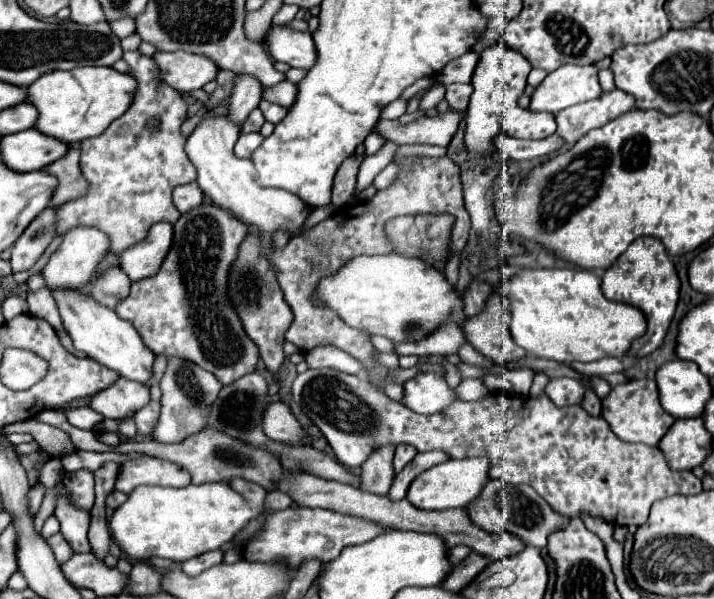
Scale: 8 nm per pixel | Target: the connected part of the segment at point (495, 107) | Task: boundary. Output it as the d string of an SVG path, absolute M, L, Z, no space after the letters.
M499 42L495 46L489 46L481 58L479 64L473 72L473 94L471 94L471 102L465 110L465 148L467 152L473 152L475 158L483 158L483 156L491 156L497 152L495 146L495 136L503 134L501 128L501 116L517 106L517 100L521 98L525 86L527 86L527 74L531 72L529 64L525 64L525 58L517 56L517 52L509 50L505 42Z

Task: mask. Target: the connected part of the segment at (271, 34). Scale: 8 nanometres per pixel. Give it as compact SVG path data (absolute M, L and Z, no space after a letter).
M271 26L265 34L265 46L273 60L285 62L293 68L309 70L315 64L315 46L311 34L285 26Z

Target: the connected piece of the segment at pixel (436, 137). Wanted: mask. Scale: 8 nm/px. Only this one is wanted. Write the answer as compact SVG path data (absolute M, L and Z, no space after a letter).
M449 108L447 112L439 112L437 116L421 116L415 122L403 126L397 120L379 120L375 130L385 138L397 144L437 144L447 146L453 134L459 128L463 114L459 110Z

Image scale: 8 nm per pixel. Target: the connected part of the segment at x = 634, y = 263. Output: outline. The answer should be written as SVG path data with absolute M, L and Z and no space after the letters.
M653 236L637 238L623 252L623 256L619 256L617 264L613 264L611 268L607 268L603 272L603 284L601 284L603 294L609 300L637 306L647 316L647 324L649 324L647 334L633 342L633 346L629 350L631 356L643 358L661 346L665 332L667 332L667 328L673 320L673 314L675 314L675 306L679 300L679 286L681 286L679 276L675 272L673 262L669 260L669 254L667 254L663 242L659 238L653 238Z

